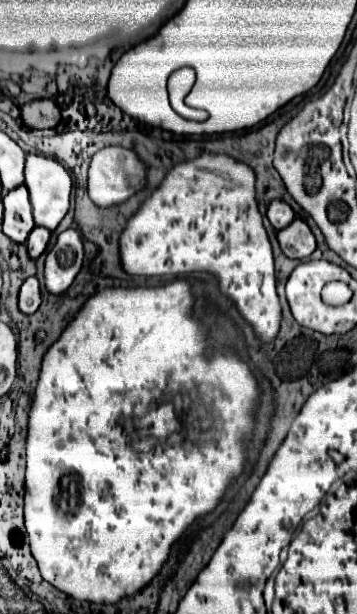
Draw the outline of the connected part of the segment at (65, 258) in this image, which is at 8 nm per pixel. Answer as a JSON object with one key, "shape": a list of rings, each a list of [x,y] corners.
{"shape":[[[74,228],[64,230],[46,256],[46,288],[52,294],[64,292],[82,268],[84,246]]]}

